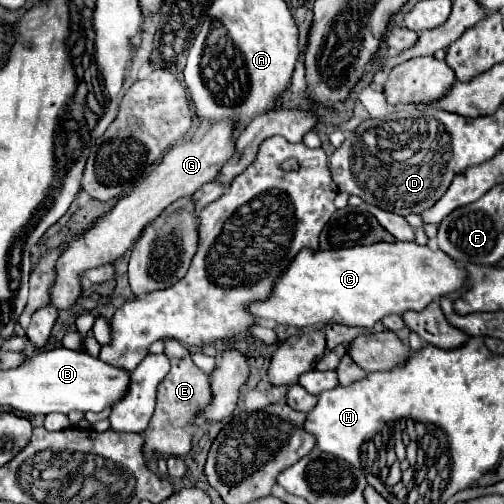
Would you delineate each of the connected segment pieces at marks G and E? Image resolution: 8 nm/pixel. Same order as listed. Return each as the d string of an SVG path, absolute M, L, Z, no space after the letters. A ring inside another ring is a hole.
M219 120L197 140L185 140L175 144L155 166L155 170L147 174L139 182L139 186L131 190L129 196L123 196L107 216L99 218L95 226L91 226L83 236L67 242L69 248L65 248L65 252L57 260L57 284L51 288L51 304L61 310L73 306L81 294L79 286L81 272L103 264L111 264L119 256L123 256L151 220L155 220L167 206L171 206L179 198L191 196L203 184L213 182L219 176L223 164L229 162L233 154L235 154L235 132L229 120Z
M165 340L165 356L171 360L171 370L165 376L165 380L159 384L159 396L155 414L149 422L149 428L145 430L145 458L153 458L153 454L163 456L183 456L191 450L191 434L185 426L189 426L195 420L197 410L205 408L211 402L211 384L209 376L203 374L191 360L189 350L179 344L177 340Z

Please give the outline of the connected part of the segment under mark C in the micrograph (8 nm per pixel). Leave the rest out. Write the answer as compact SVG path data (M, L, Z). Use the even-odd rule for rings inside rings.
M379 242L339 250L303 248L295 256L295 262L277 278L269 298L247 304L247 310L251 310L255 318L295 328L335 322L371 328L389 314L423 310L429 302L459 290L465 278L467 272L445 252L419 246L417 242Z

